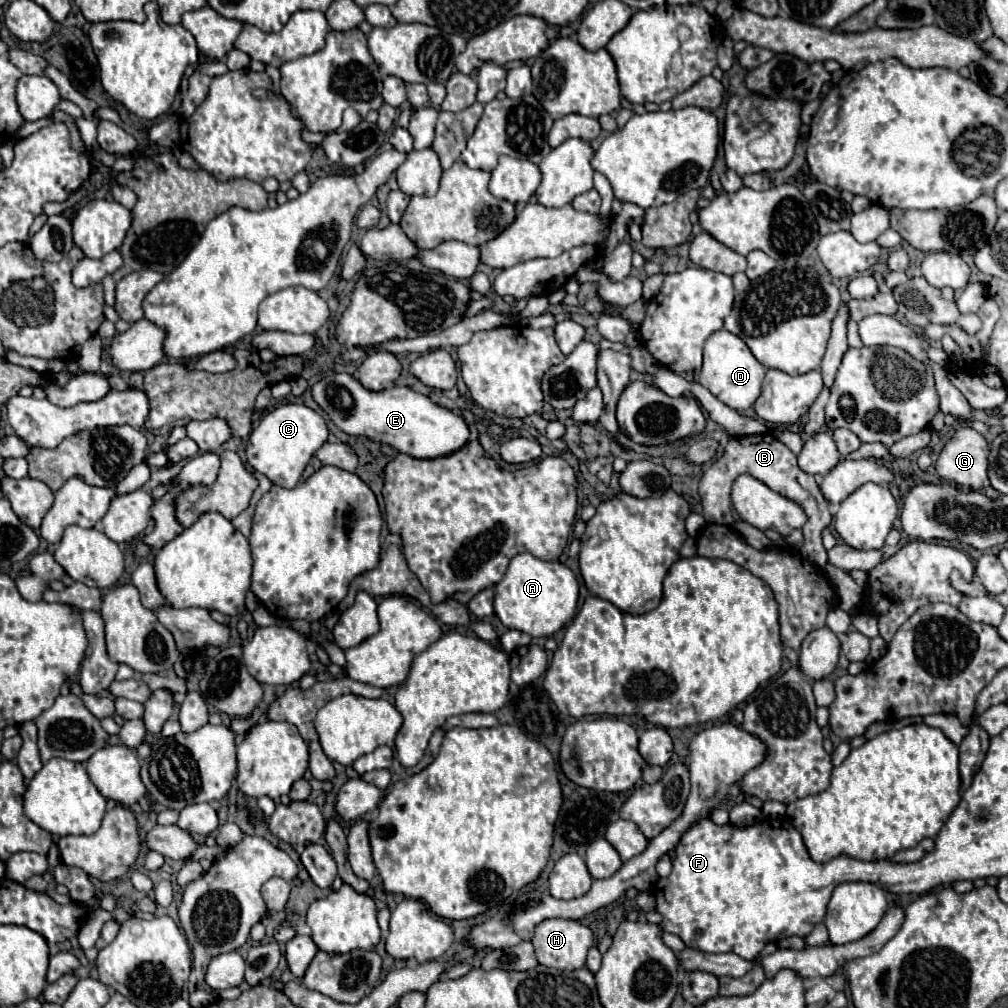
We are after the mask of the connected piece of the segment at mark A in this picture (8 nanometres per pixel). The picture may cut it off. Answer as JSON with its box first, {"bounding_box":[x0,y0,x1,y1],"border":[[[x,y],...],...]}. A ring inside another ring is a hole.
{"bounding_box":[495,552,579,638],"border":[[[529,552],[511,558],[505,576],[495,586],[495,614],[513,630],[521,630],[533,638],[553,636],[565,628],[577,610],[579,582],[575,574],[561,562],[545,562]]]}

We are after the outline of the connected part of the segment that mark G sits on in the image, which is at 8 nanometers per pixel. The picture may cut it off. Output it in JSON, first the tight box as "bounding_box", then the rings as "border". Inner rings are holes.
{"bounding_box":[935,426,987,490],"border":[[[963,426],[945,442],[935,462],[937,476],[961,490],[981,490],[987,478],[987,454],[987,440],[971,426]]]}

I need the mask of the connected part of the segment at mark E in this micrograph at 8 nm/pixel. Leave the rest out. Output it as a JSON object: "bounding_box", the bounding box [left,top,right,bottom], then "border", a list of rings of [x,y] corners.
{"bounding_box":[311,374,469,458],"border":[[[331,374],[319,380],[311,392],[315,402],[345,434],[367,436],[373,442],[389,444],[413,458],[441,458],[463,448],[469,440],[469,428],[459,414],[453,414],[435,404],[429,396],[413,392],[411,388],[393,386],[381,392],[371,392],[349,374]]]}

